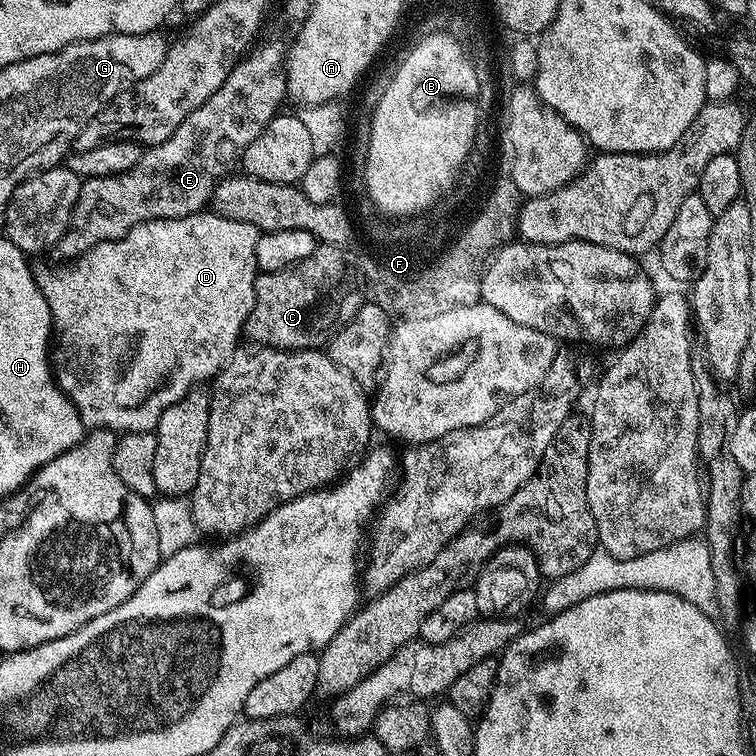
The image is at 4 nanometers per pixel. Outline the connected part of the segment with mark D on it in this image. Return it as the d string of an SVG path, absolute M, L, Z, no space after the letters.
M205 210L190 214L186 218L142 222L134 226L134 230L130 230L122 239L102 242L81 254L77 260L67 266L56 266L60 267L56 269L44 268L41 272L39 269L35 273L36 284L42 290L52 315L54 333L54 347L50 352L52 375L56 377L56 384L78 410L85 429L111 428L117 434L153 431L164 411L174 406L174 402L182 399L191 388L203 385L219 376L241 343L244 323L247 322L250 310L254 306L256 297L254 286L258 275L256 251L260 234L260 229L250 226L250 222L234 222L225 216L216 215L211 210Z

